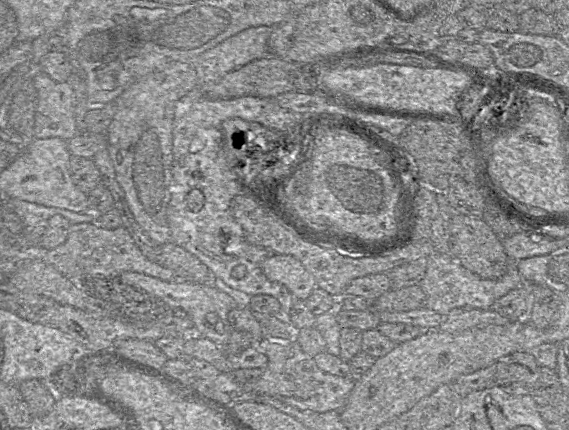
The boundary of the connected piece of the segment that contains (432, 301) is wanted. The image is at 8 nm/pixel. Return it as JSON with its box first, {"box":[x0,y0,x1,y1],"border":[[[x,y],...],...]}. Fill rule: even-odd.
{"box":[418,252,526,316],"border":[[[434,252],[426,258],[426,275],[418,285],[427,296],[426,307],[446,316],[454,308],[490,309],[491,305],[500,297],[523,284],[526,284],[520,275],[516,261],[508,261],[505,274],[498,279],[484,279],[461,265],[452,255]]]}

